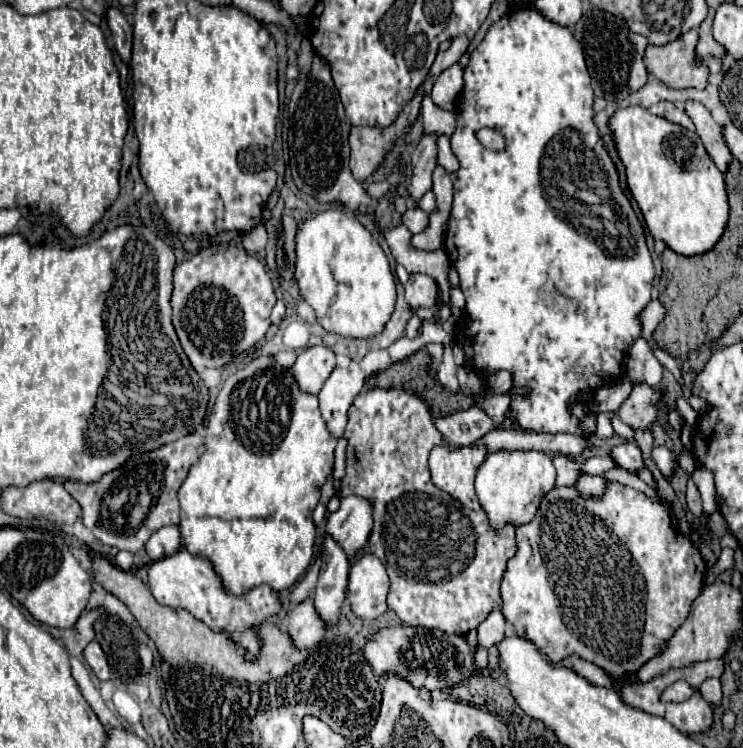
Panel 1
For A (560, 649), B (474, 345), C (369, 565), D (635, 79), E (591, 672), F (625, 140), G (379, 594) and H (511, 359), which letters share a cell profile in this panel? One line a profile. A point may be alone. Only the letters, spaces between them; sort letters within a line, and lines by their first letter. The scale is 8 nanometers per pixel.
A
B H
C G
D
E
F

